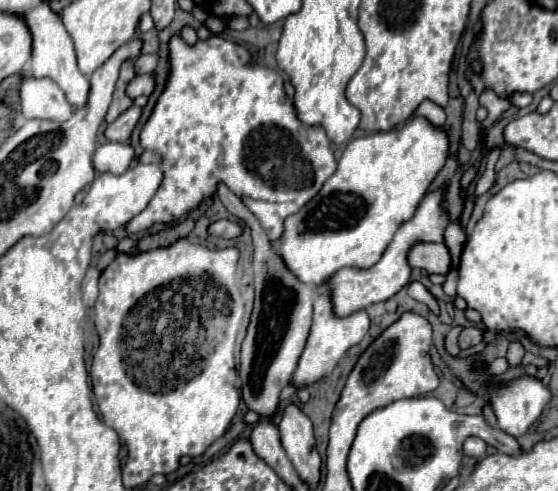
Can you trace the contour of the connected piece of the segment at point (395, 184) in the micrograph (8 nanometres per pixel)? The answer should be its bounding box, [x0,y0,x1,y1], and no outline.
[281,116,449,286]

